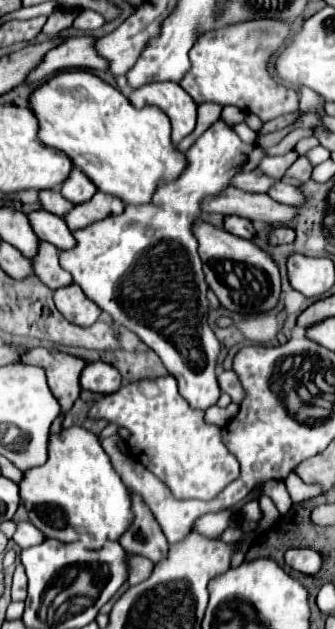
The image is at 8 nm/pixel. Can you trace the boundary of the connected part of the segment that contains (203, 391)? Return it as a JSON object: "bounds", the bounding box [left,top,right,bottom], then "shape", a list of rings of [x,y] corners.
{"bounds":[61,120,265,410],"shape":[[[217,120],[217,122],[215,122],[209,130],[205,130],[205,132],[195,140],[195,144],[187,150],[187,162],[189,162],[189,164],[187,164],[187,170],[181,174],[179,182],[169,182],[167,186],[159,186],[159,190],[155,192],[155,200],[157,200],[155,206],[125,206],[125,212],[119,214],[119,218],[105,218],[103,222],[97,222],[95,226],[87,226],[87,230],[75,232],[75,240],[79,240],[79,246],[75,246],[75,250],[65,250],[65,252],[61,252],[61,266],[73,274],[73,282],[81,286],[81,290],[87,294],[87,298],[91,298],[103,312],[107,312],[113,322],[117,322],[117,324],[125,326],[127,330],[135,332],[151,350],[155,350],[157,356],[161,358],[161,362],[165,364],[165,368],[169,370],[169,374],[175,376],[175,380],[177,380],[177,384],[179,384],[179,394],[181,394],[191,406],[201,408],[201,410],[207,410],[209,406],[217,404],[217,400],[219,400],[219,384],[217,384],[217,372],[215,372],[215,368],[217,368],[217,358],[219,358],[221,348],[219,348],[219,340],[215,338],[213,330],[211,330],[209,324],[207,324],[207,314],[209,314],[207,284],[205,284],[203,270],[201,270],[201,258],[199,258],[199,254],[197,254],[197,240],[195,240],[195,234],[193,234],[193,226],[195,226],[195,222],[199,220],[201,202],[203,202],[205,198],[215,196],[215,194],[223,192],[225,188],[229,188],[233,176],[241,170],[241,166],[245,166],[245,164],[249,162],[249,152],[253,152],[253,150],[261,150],[261,154],[265,154],[261,146],[257,146],[255,142],[251,142],[251,144],[243,142],[231,126],[227,126],[223,120]]]}

